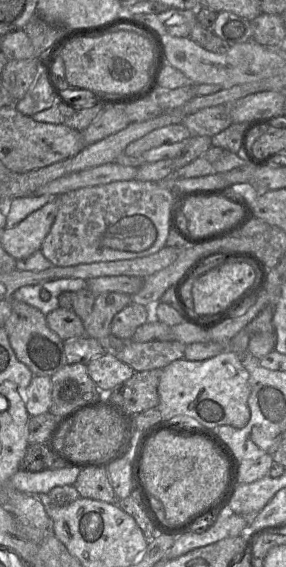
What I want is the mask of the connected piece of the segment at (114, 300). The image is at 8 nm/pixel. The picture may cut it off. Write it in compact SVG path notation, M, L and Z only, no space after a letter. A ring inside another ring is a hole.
M106 292L96 295L92 312L84 320L85 335L102 339L111 334L113 317L132 303L132 297L124 293Z

